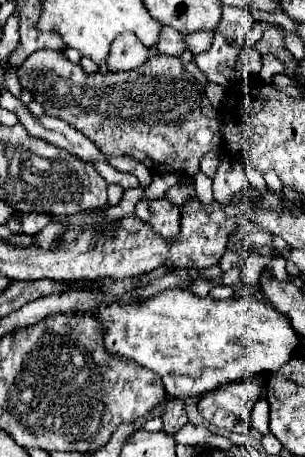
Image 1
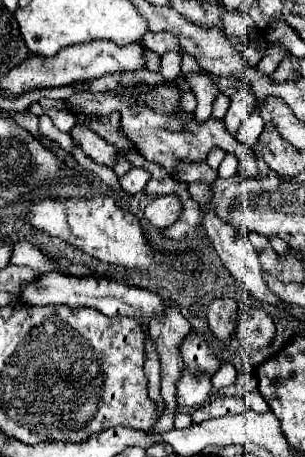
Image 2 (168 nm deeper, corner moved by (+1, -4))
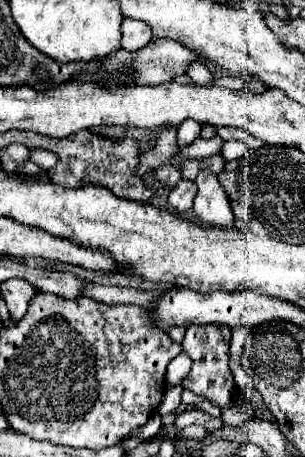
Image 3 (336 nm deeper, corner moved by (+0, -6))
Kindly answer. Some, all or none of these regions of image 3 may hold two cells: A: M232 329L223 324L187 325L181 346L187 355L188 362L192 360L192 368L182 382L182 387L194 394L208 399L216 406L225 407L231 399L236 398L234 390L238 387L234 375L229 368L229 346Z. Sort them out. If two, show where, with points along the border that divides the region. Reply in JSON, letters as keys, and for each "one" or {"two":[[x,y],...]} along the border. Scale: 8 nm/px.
{"A":"one"}

